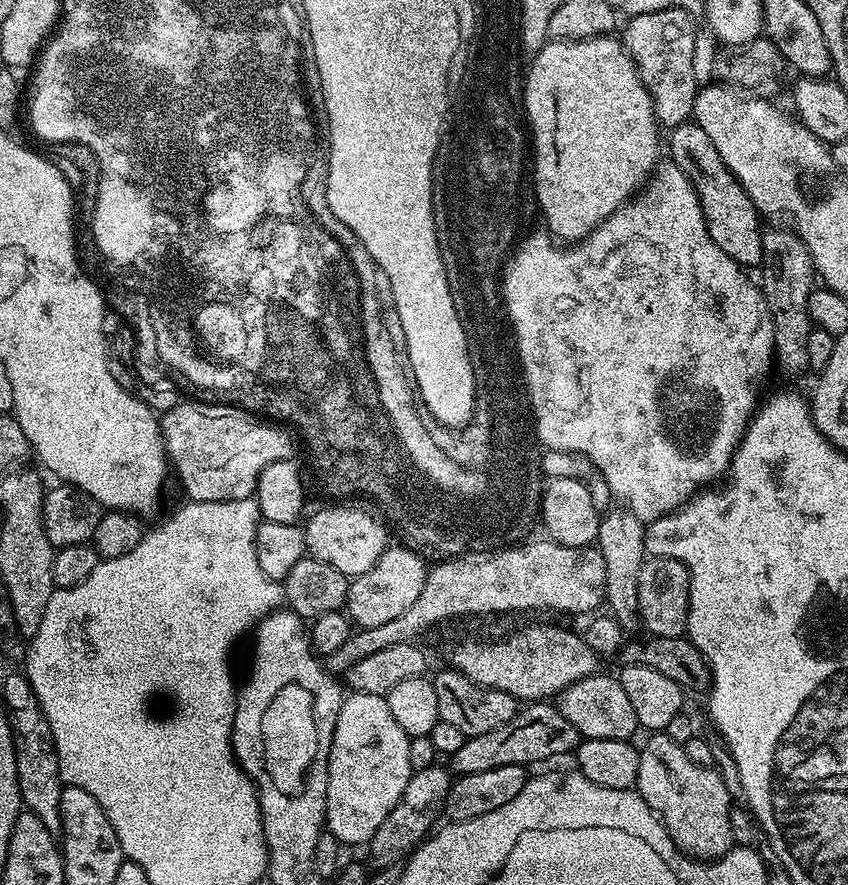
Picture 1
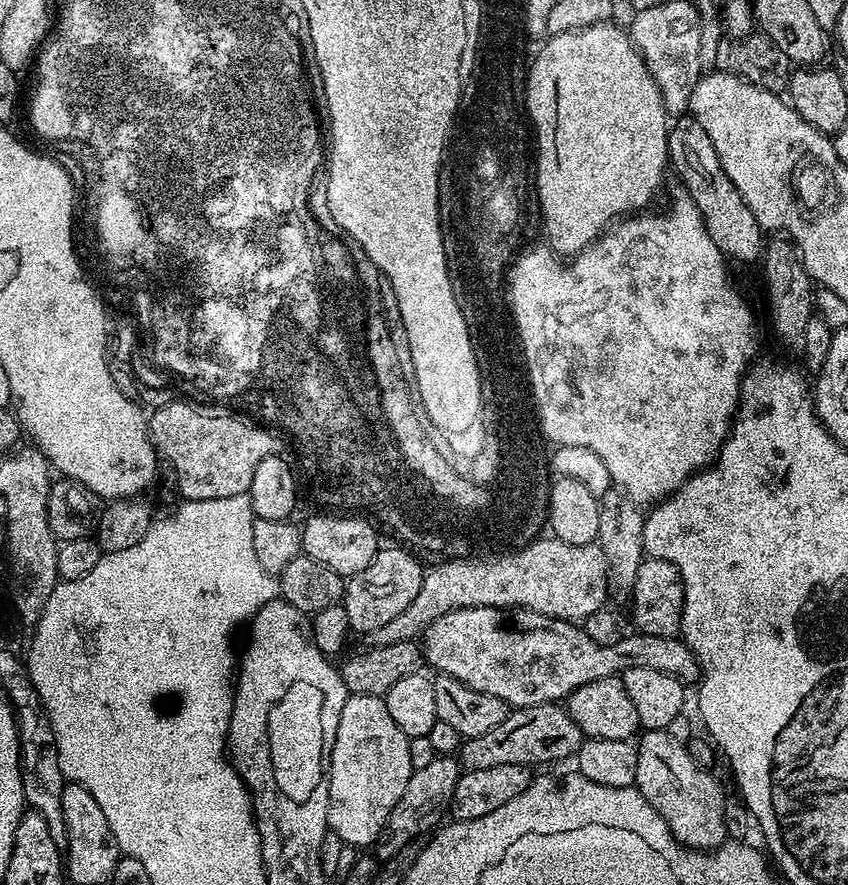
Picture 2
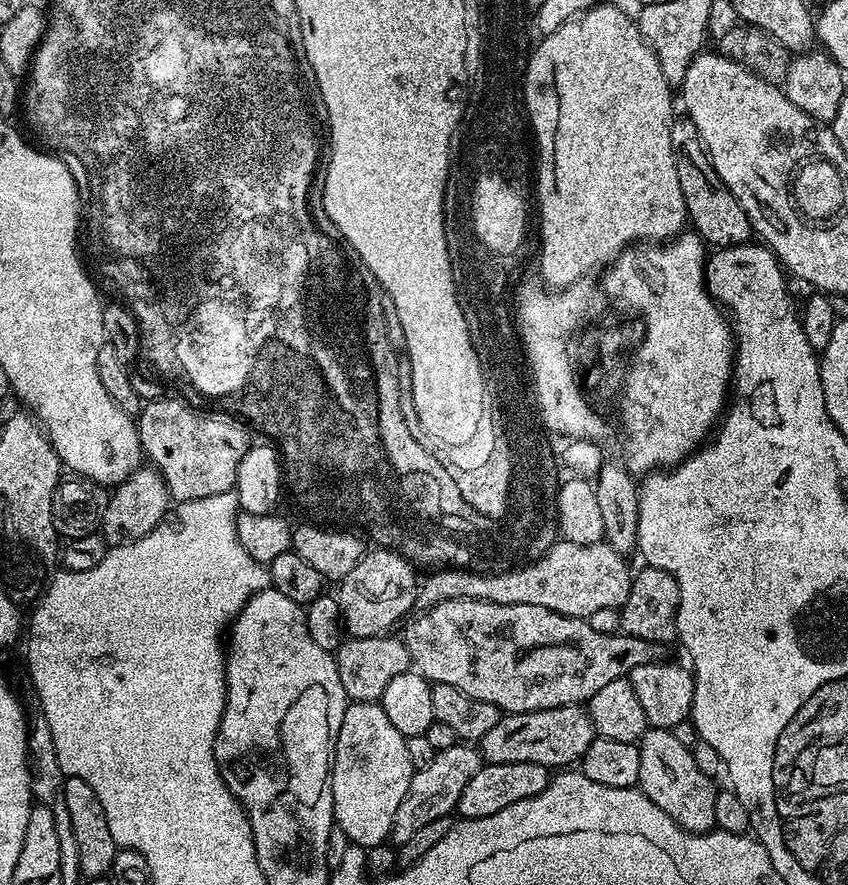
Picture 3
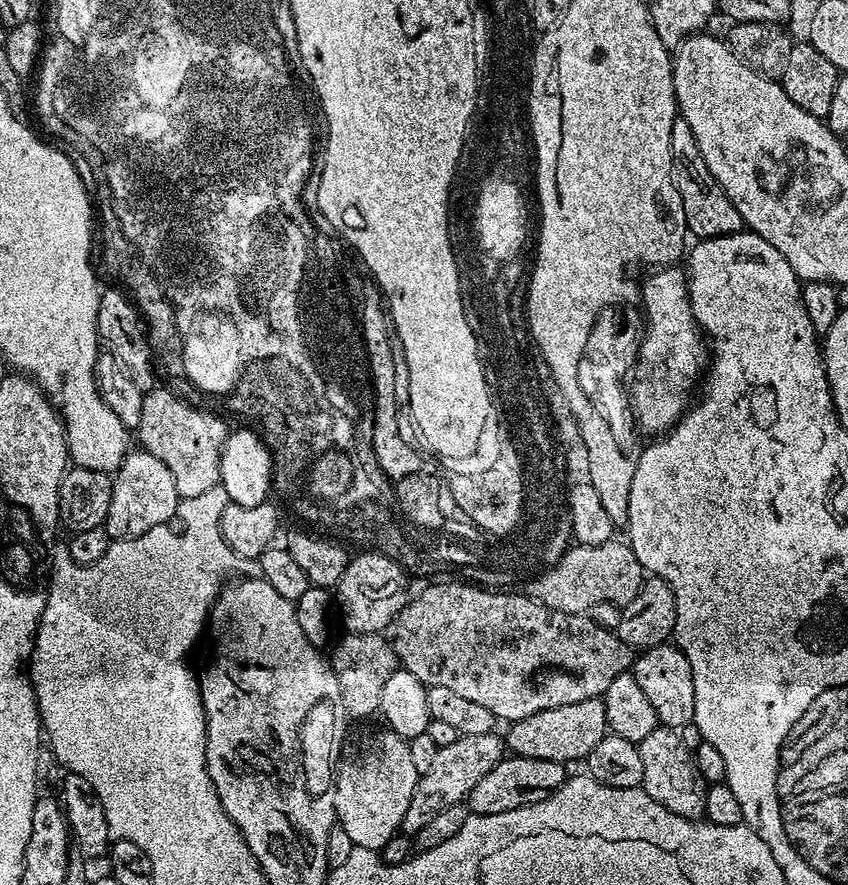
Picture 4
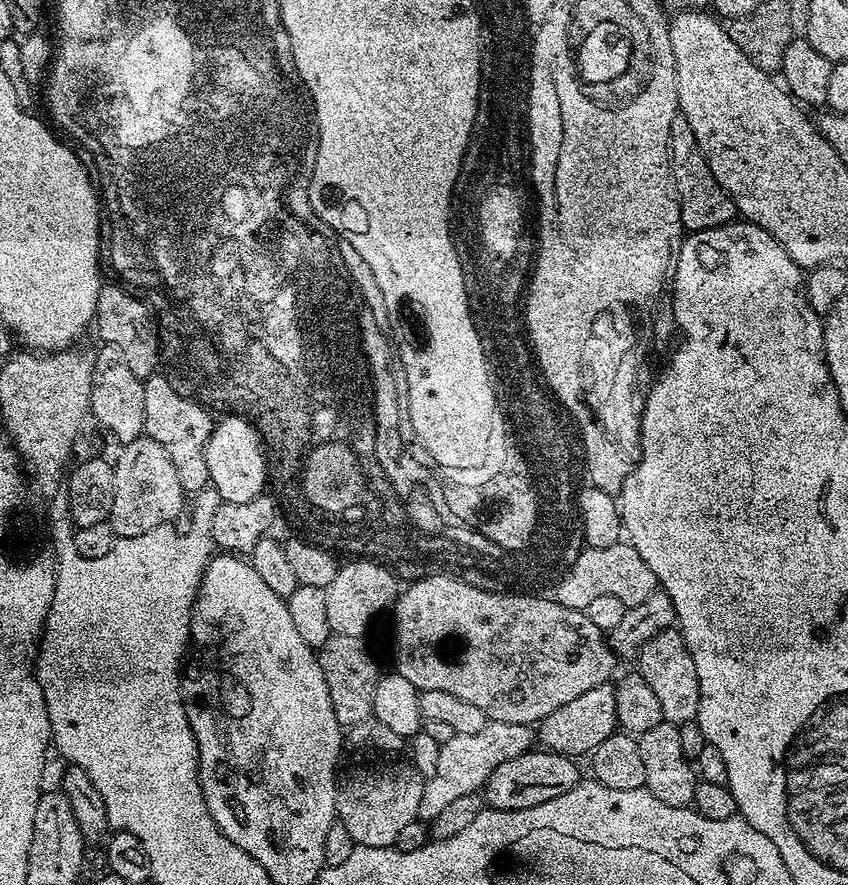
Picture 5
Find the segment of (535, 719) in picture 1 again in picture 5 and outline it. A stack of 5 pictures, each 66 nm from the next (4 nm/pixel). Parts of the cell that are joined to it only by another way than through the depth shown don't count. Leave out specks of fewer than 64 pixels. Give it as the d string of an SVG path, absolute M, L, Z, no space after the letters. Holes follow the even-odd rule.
M611 683L594 686L594 690L586 690L574 702L566 702L558 706L538 725L538 744L541 749L557 752L573 758L587 757L606 738L617 731L616 722L616 689Z

